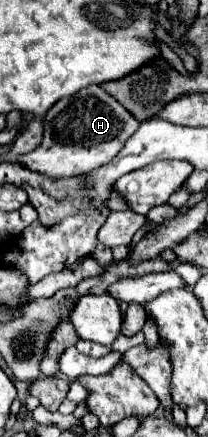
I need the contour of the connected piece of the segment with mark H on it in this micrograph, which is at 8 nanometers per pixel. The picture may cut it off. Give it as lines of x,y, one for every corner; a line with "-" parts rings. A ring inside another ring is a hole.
88,86
70,98
56,102
44,116
44,138
34,152
16,158
24,168
48,178
68,178
88,174
90,170
110,162
122,150
126,138
138,130
140,122
118,104
100,86

